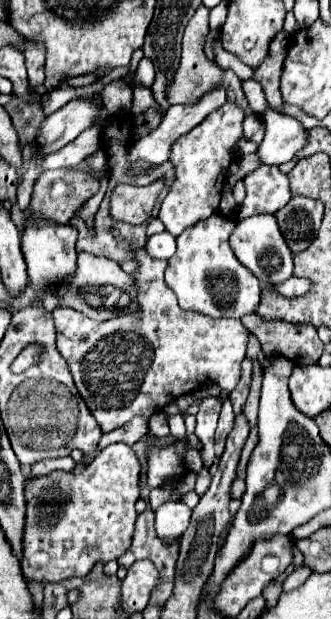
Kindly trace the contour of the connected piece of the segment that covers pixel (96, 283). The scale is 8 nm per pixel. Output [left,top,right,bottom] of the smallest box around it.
[57,252,137,322]

